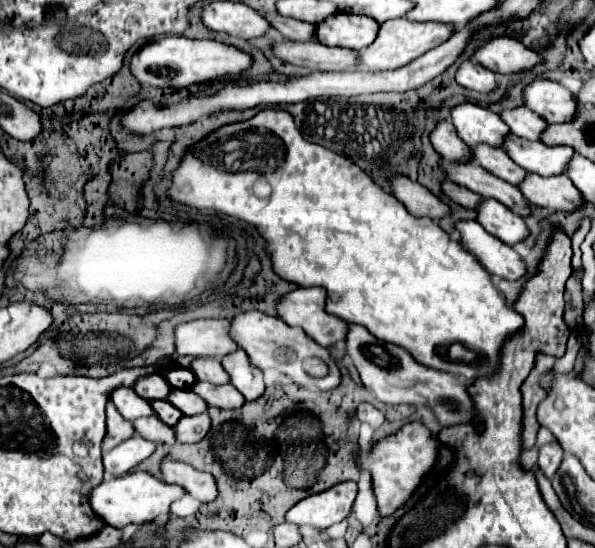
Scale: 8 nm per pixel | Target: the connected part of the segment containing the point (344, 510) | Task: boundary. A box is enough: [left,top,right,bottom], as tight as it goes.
[286,482,358,530]

